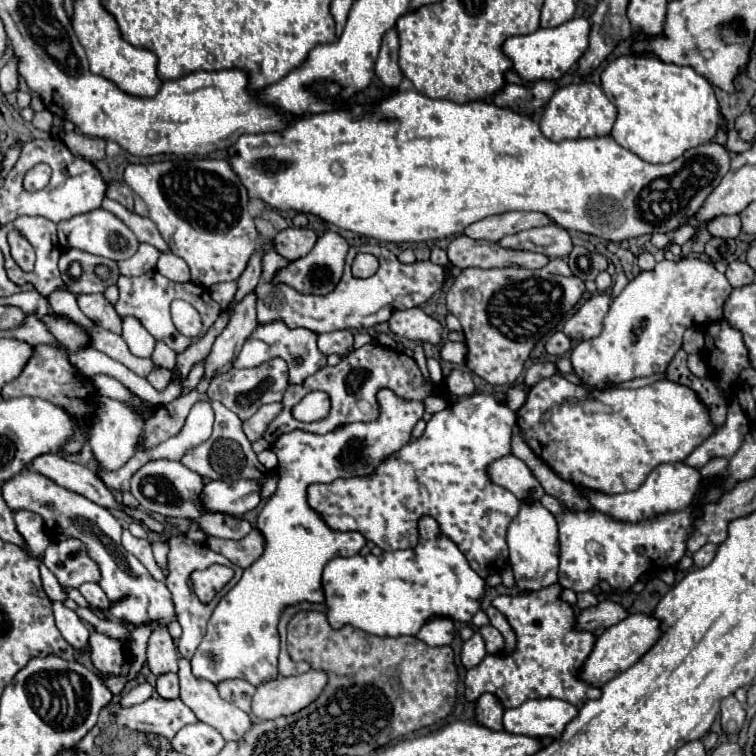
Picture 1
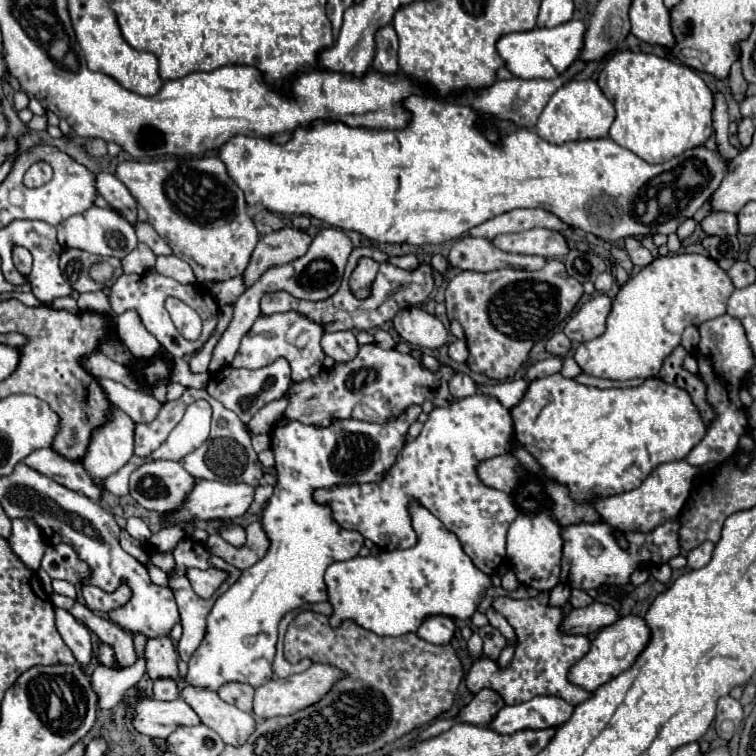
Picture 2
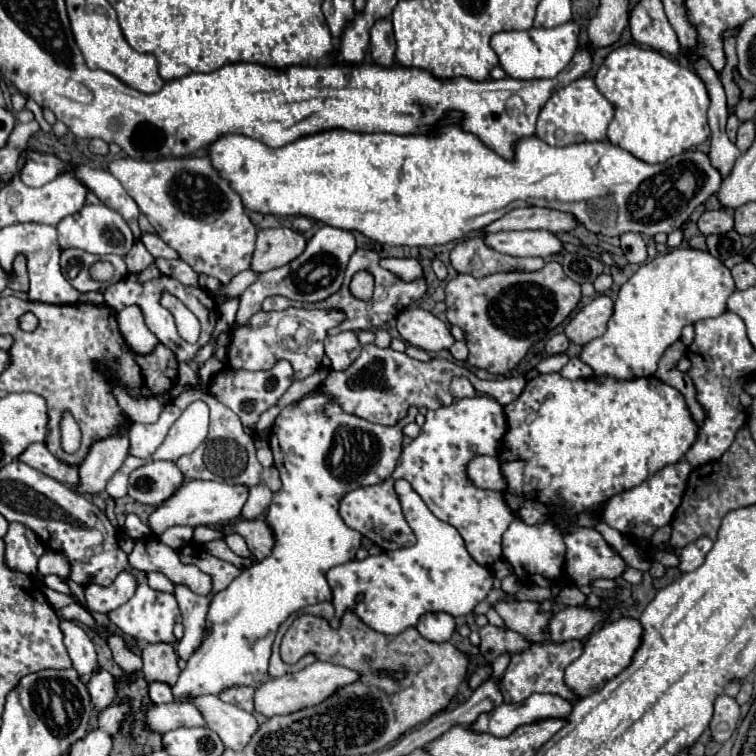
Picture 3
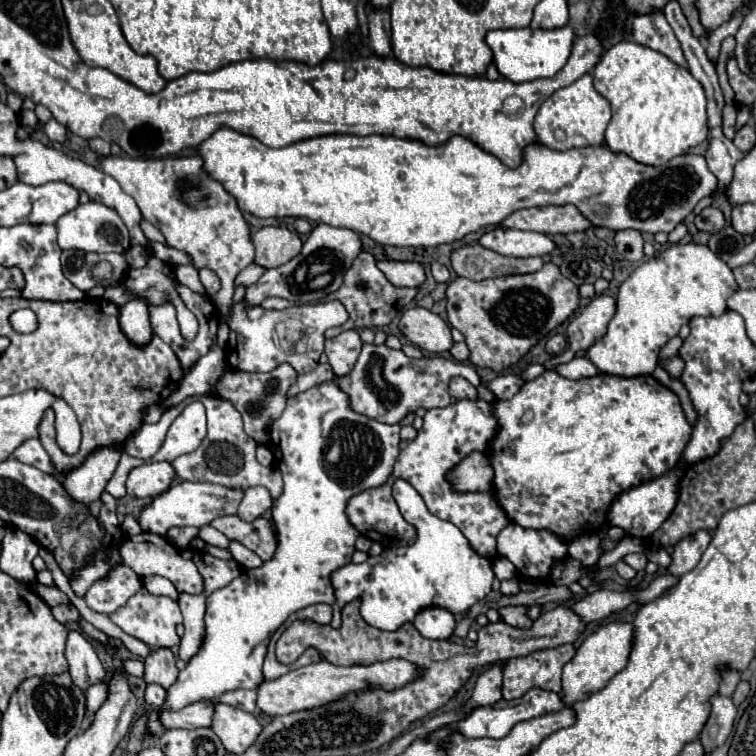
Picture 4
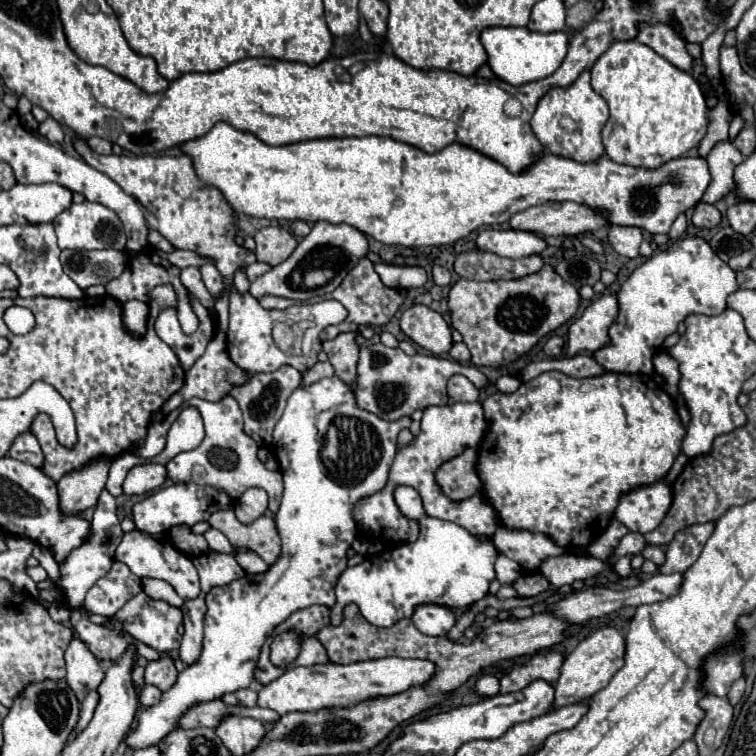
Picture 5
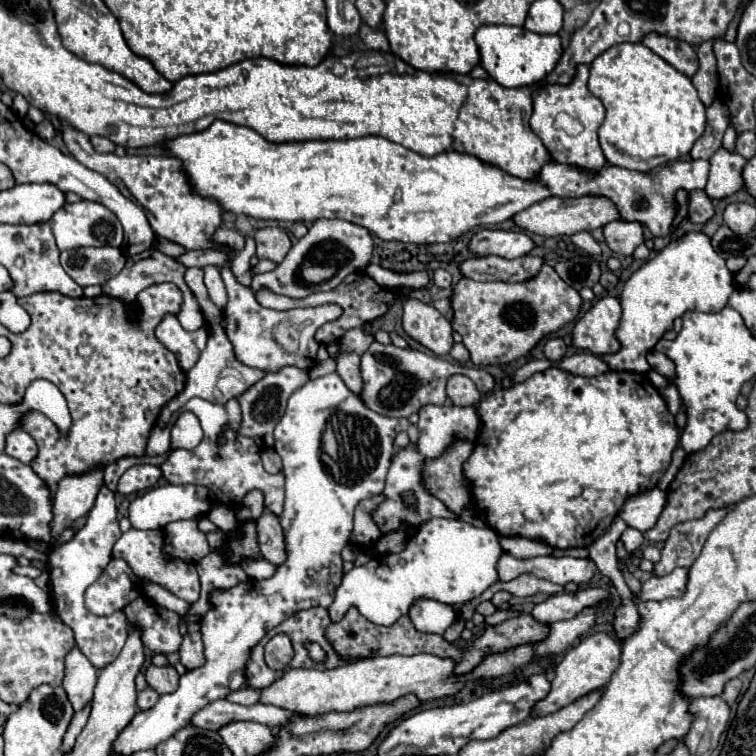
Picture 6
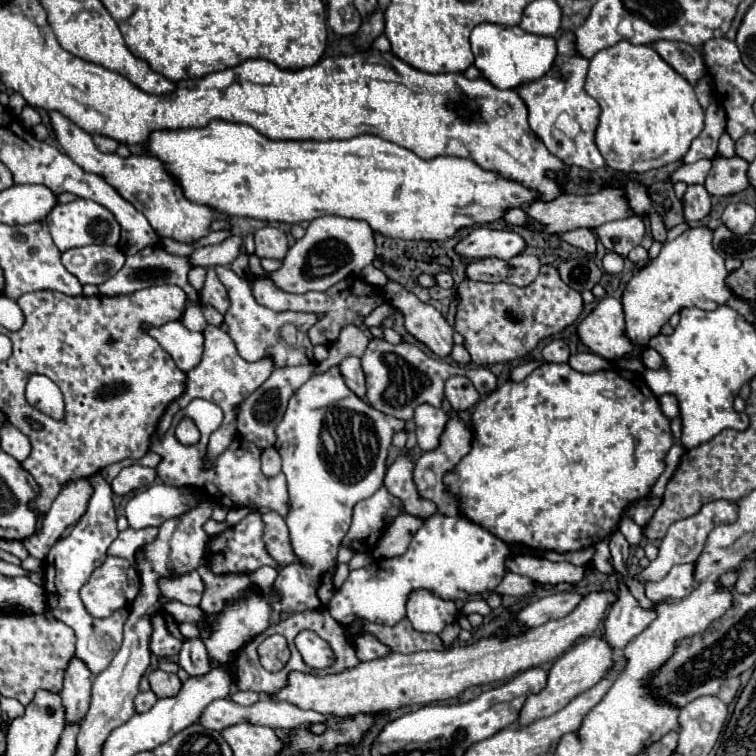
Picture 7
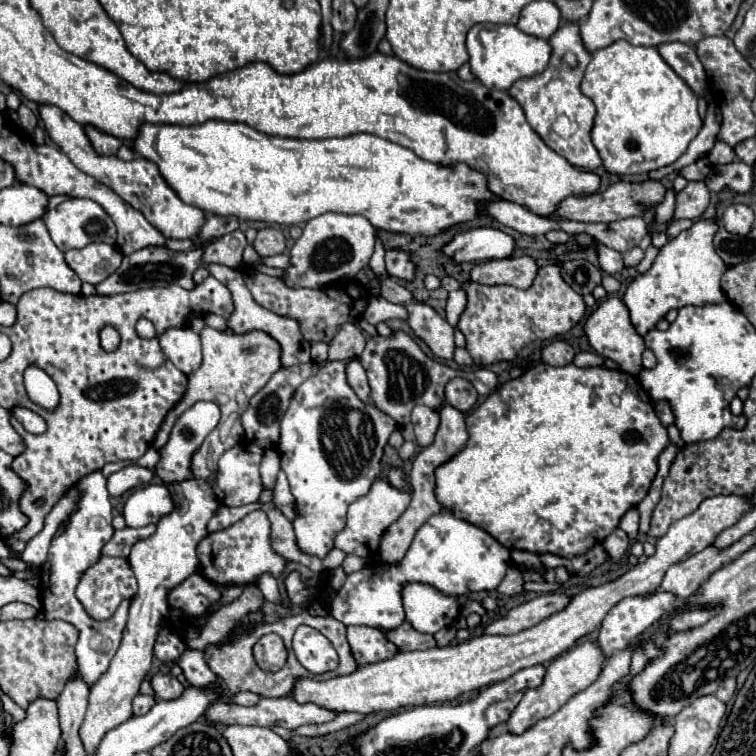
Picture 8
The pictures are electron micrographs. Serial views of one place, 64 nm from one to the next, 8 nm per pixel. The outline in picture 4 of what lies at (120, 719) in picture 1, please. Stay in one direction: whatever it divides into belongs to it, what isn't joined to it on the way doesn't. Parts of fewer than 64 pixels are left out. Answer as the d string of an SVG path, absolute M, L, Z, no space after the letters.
M194 702L182 710L160 710L158 718L164 728L202 728L212 722L212 706Z

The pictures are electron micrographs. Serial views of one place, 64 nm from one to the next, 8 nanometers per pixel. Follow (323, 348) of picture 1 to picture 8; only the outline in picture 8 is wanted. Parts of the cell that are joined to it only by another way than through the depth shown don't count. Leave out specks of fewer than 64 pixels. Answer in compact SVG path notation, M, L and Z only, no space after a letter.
M354 358L346 364L346 376L348 376L348 384L350 388L356 392L356 396L362 402L370 402L370 388L368 388L368 380L366 380L366 372L362 368L362 364Z

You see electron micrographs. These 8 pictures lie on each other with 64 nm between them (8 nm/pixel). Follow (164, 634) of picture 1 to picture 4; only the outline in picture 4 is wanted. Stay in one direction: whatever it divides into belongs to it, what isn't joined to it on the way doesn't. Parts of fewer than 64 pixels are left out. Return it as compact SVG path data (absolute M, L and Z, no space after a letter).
M152 648L150 654L144 658L144 680L148 684L160 684L170 688L178 678L176 658L170 648Z

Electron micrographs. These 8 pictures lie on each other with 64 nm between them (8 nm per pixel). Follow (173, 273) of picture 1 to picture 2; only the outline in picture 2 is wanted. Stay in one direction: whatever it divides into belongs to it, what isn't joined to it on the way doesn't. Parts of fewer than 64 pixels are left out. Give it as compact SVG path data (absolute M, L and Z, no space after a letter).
M174 254L172 256L158 256L156 272L160 272L162 276L168 276L168 278L174 278L180 284L194 284L192 268Z

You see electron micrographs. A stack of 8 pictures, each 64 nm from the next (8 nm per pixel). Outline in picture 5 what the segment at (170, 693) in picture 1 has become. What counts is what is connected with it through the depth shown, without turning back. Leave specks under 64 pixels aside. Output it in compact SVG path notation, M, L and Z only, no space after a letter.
M144 686L142 694L140 694L140 702L142 702L142 706L146 706L146 708L158 704L160 698L162 698L162 692L160 692L156 686Z

